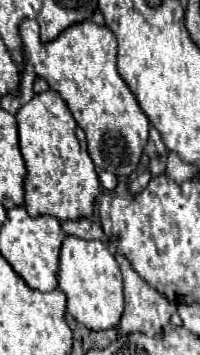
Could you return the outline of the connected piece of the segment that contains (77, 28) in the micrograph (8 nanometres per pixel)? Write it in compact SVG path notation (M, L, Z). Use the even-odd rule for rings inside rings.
M25 20L21 24L21 38L23 38L27 62L33 66L35 74L45 78L49 88L63 96L63 100L67 102L69 110L73 112L77 124L85 130L89 154L91 154L97 170L107 170L115 176L131 176L139 166L143 148L149 138L149 120L143 114L143 110L139 108L133 92L129 90L129 86L125 84L125 80L117 72L117 38L115 38L115 34L105 26L99 26L91 20L85 20L81 24L69 26L53 42L43 44L39 40L39 24L35 20Z

